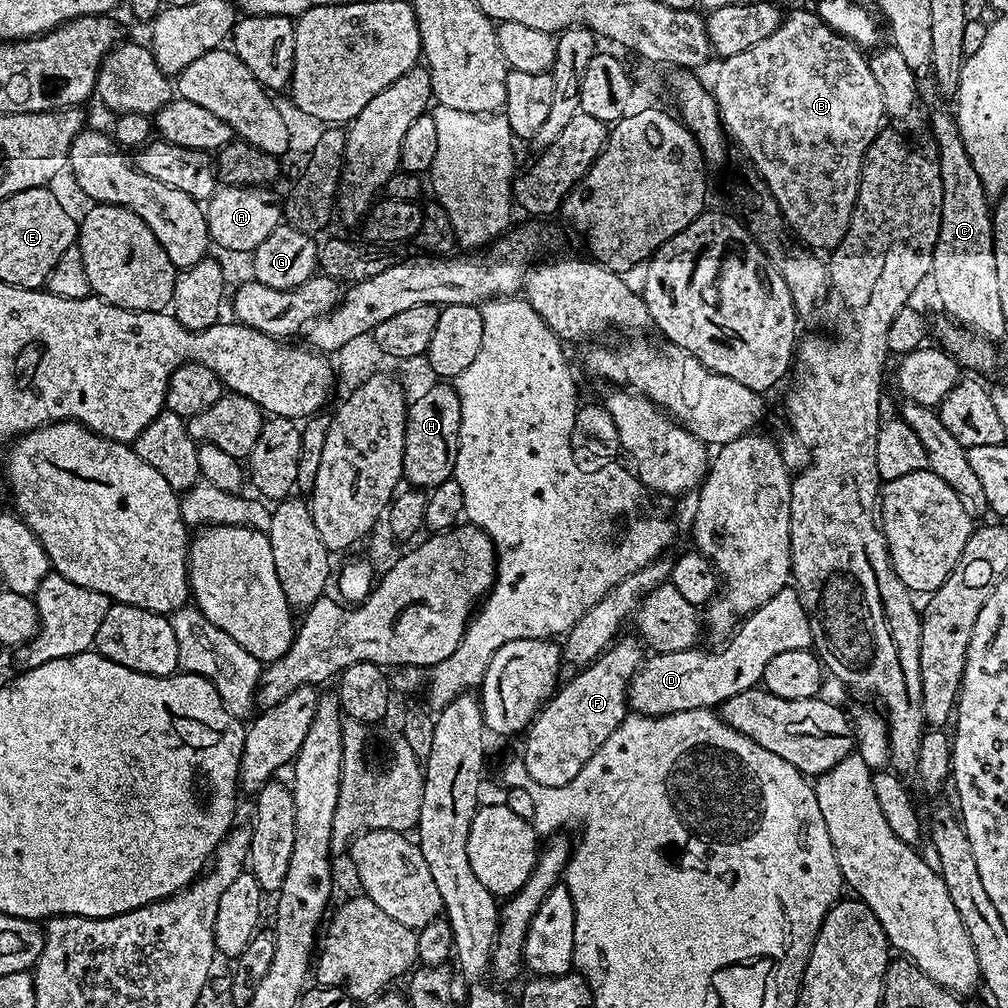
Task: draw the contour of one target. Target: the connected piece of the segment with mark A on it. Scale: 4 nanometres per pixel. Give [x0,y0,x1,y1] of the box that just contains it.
[204,185,283,252]

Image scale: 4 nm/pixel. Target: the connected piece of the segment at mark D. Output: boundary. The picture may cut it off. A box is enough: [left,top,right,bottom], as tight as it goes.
[628,586,812,716]

